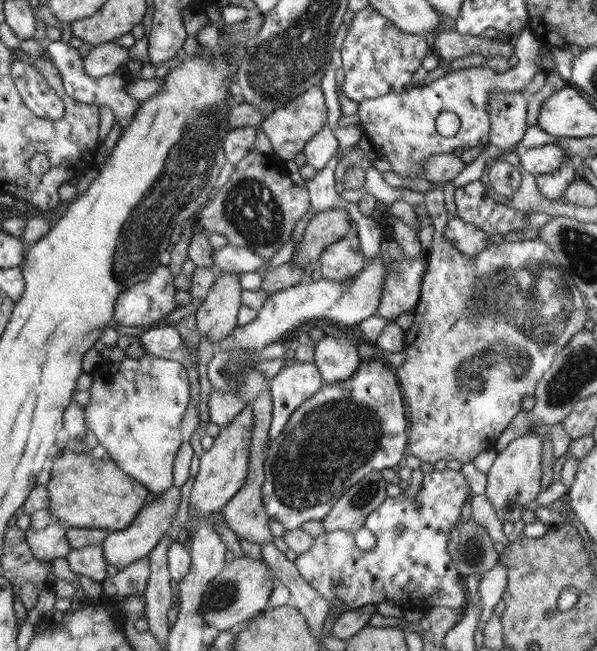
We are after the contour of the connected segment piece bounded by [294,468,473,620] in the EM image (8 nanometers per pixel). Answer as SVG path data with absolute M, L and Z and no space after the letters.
M436 469L424 472L420 493L415 497L406 497L405 493L396 497L386 497L386 500L372 510L364 521L364 528L368 528L376 537L376 546L372 550L363 551L354 542L354 532L335 530L321 534L314 538L314 546L298 554L294 563L300 571L300 575L306 579L306 583L314 587L324 599L328 600L330 613L334 620L344 611L346 605L349 610L360 608L366 604L377 605L379 602L398 602L398 604L412 604L421 606L421 609L442 606L450 608L451 612L465 607L467 604L467 593L464 583L460 581L460 574L450 553L448 553L448 542L450 542L450 530L456 526L462 514L462 506L466 500L472 498L473 493L468 485L466 476L461 471Z

